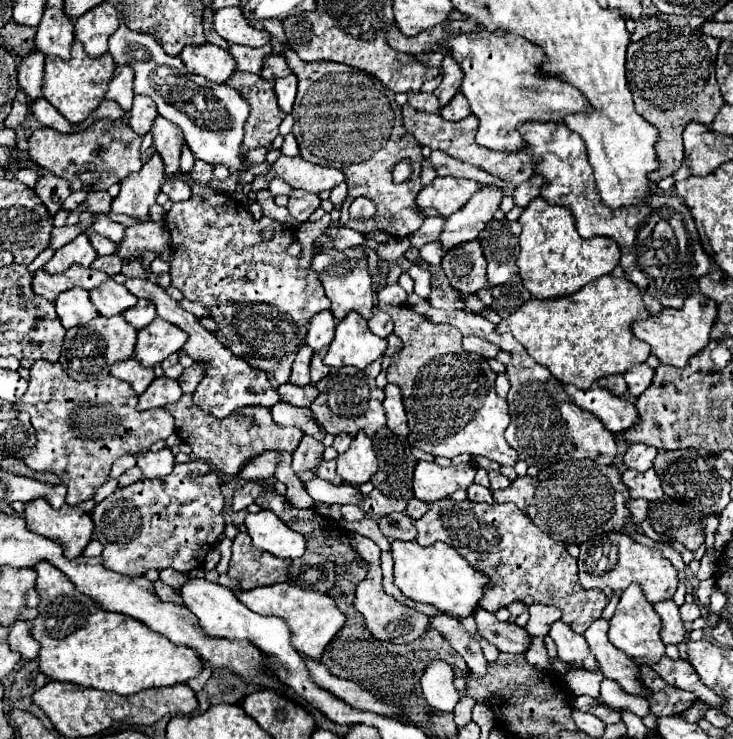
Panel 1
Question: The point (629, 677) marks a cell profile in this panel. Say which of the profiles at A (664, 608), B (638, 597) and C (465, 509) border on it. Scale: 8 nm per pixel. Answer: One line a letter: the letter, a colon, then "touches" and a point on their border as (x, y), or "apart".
A: apart
B: touches (615, 645)
C: touches (590, 624)

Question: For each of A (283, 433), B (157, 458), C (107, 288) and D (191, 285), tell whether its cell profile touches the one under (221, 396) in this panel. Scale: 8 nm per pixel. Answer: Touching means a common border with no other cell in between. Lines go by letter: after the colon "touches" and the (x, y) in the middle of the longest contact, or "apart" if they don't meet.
A: touches (210, 413)
B: apart
C: touches (131, 292)
D: touches (246, 360)

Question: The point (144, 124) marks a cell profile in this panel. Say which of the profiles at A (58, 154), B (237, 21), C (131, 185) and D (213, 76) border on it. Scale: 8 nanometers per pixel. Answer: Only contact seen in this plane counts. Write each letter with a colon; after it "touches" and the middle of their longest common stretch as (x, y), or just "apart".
A: touches (132, 128)
B: apart
C: apart
D: apart

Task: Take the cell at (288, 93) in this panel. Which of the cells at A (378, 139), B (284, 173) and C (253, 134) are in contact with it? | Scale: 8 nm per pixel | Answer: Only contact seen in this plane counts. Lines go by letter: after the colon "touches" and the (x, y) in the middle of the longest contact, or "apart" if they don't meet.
A: touches (296, 91)
B: apart
C: touches (276, 99)

